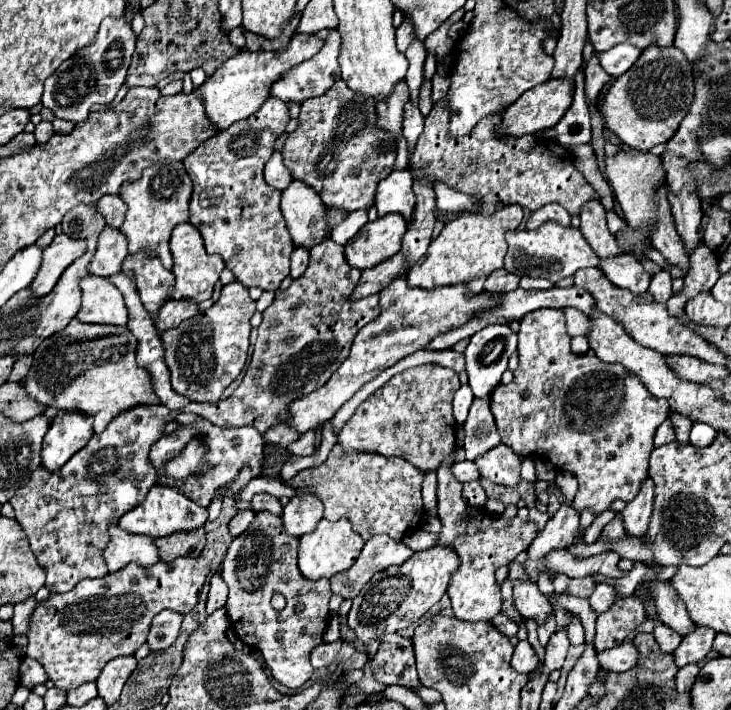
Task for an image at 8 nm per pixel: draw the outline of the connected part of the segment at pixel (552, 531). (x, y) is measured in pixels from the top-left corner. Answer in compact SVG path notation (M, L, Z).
M569 503L561 505L527 549L529 559L525 563L525 569L529 577L535 581L539 571L547 571L549 577L553 577L553 571L547 569L541 557L553 549L569 547L577 535L583 535L583 531L579 531L579 513L575 513L575 509Z

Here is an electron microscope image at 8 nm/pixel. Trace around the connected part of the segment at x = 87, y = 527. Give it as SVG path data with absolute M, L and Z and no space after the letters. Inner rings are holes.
M135 405L105 427L101 435L93 435L81 451L77 451L59 473L47 473L41 467L35 469L29 483L11 499L15 509L15 519L21 523L39 565L47 573L45 587L51 593L67 593L81 579L105 577L107 565L103 559L103 549L109 543L109 527L119 521L119 517L139 505L147 495L147 489L157 483L157 471L149 459L149 447L163 435L163 405Z

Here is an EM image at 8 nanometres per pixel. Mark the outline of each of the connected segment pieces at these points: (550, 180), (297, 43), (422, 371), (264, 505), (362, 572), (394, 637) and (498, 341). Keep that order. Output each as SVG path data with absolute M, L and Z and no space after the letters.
M443 101L435 103L431 113L425 117L425 129L419 135L415 153L409 157L409 165L411 165L411 169L417 169L419 177L427 177L429 181L441 179L449 187L481 199L481 213L483 215L493 213L495 201L501 201L501 203L507 203L507 205L517 203L517 205L521 205L529 211L531 209L535 211L545 203L559 203L571 215L577 215L583 203L597 197L595 189L575 169L575 165L571 161L571 153L563 145L559 145L551 139L537 139L535 135L525 135L525 137L519 137L519 139L501 139L501 137L495 135L495 125L501 121L501 115L485 117L483 121L479 121L479 125L467 137L447 137L447 121L449 121L447 107L443 105Z
M295 33L289 49L283 53L271 53L271 51L253 53L253 51L243 49L235 57L227 59L211 77L207 77L207 81L201 87L195 87L193 95L203 99L205 115L211 121L211 125L217 131L223 131L223 129L231 127L233 123L251 117L267 101L267 97L271 97L273 83L279 81L289 69L311 59L321 49L321 45L323 45L323 41L315 39L315 35Z
M421 365L391 377L381 389L369 395L355 415L345 423L337 441L349 451L371 451L405 457L421 471L437 471L455 451L455 427L451 401L461 387L453 369L441 365Z
M257 493L253 499L251 499L251 511L259 513L259 511L269 511L273 515L281 515L283 513L283 507L279 503L277 497L273 495L267 495L267 493Z
M375 535L365 543L351 569L331 577L331 591L343 599L353 599L377 571L383 571L389 565L401 565L411 553L413 551L405 543L395 543L387 535Z
M389 633L381 639L379 651L371 659L371 671L373 677L383 685L403 685L409 689L423 687L415 671L411 641L397 633Z
M487 325L485 329L477 331L469 339L469 345L465 349L465 363L467 363L469 385L471 385L475 397L489 401L493 389L501 381L501 375L507 371L509 357L517 351L517 339L519 339L519 335L509 325Z

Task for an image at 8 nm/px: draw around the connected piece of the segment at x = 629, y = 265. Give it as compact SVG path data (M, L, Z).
M627 253L599 259L599 269L603 269L603 273L613 285L629 289L633 293L647 291L649 281L651 281L643 265L633 255L627 255Z

